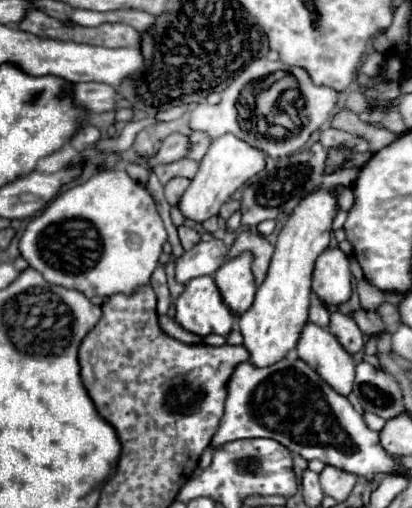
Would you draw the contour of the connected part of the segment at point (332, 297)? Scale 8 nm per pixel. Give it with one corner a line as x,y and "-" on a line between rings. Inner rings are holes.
336,247
326,249
318,261
312,275
312,291
326,305
342,305
352,295
352,273
348,267
348,257

